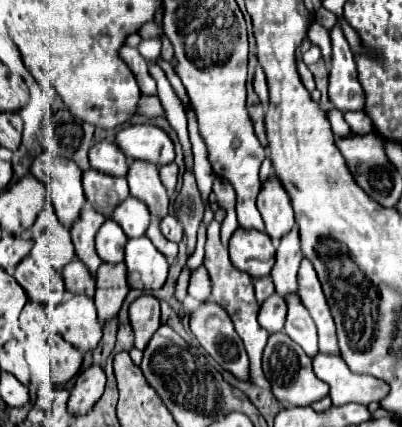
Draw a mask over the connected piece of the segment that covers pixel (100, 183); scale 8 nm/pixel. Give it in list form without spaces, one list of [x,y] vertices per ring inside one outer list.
[[[93,168],[83,174],[83,190],[93,208],[97,208],[103,216],[111,216],[113,210],[129,196],[125,178],[109,176]]]

